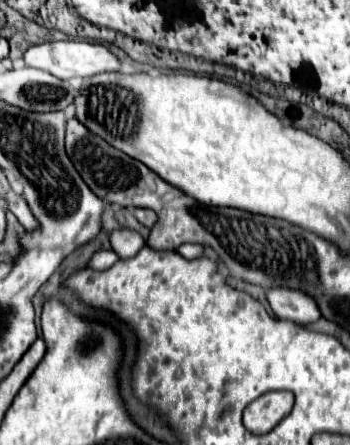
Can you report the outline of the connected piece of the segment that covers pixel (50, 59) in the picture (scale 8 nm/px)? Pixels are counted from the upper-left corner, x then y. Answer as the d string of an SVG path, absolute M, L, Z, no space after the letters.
M69 39L69 41L51 41L51 43L31 47L25 53L25 61L27 61L29 67L51 71L51 75L55 75L59 79L93 77L93 75L103 73L103 71L119 71L121 69L121 61L105 45L89 43L89 41L73 41L73 39Z

